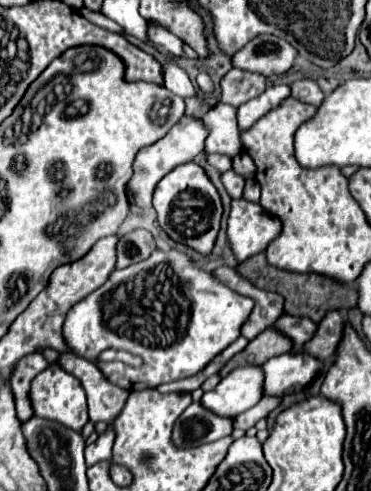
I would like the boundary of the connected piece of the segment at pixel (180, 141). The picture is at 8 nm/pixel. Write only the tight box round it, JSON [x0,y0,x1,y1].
[128,116,208,210]

